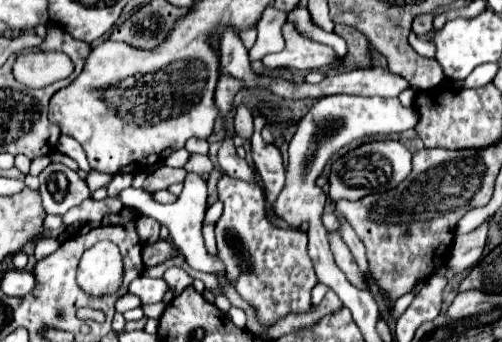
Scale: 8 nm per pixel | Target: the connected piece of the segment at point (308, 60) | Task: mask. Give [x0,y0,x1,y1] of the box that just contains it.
[262,23,336,71]

